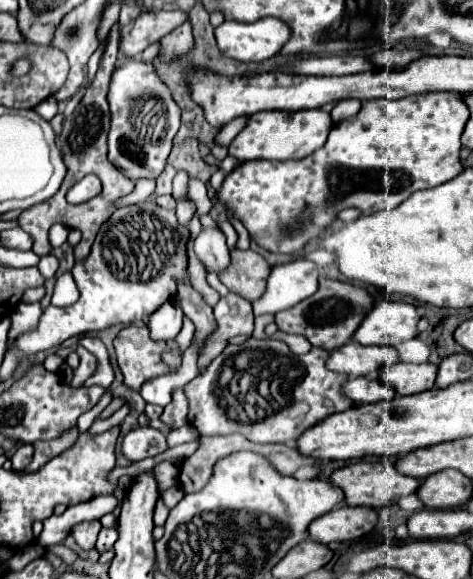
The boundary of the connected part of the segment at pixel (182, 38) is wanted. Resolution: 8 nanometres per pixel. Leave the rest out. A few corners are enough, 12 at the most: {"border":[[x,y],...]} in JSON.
{"border":[[181,23],[159,43],[157,59],[169,63],[195,43],[191,23]]}

